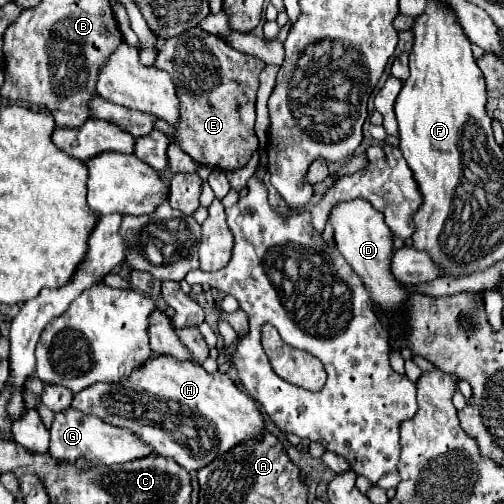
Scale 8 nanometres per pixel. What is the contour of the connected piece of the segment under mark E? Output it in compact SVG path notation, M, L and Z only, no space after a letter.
M196 25L178 37L166 39L154 65L172 77L180 101L180 121L172 125L174 139L170 143L180 145L198 165L220 171L242 169L258 147L254 131L256 91L266 63L236 51L222 37L206 33Z

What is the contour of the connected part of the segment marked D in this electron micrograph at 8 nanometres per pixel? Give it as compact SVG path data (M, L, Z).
M366 199L342 201L330 209L328 223L336 233L336 247L348 265L360 275L366 287L370 287L370 295L376 307L394 315L406 305L406 291L398 285L398 281L390 273L390 255L392 255L392 231L384 223L380 211L376 211Z

